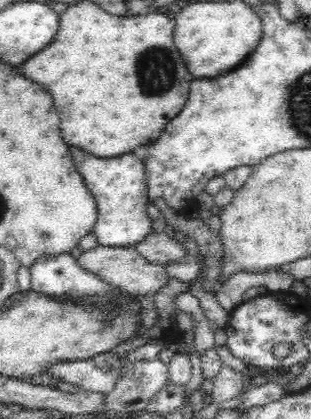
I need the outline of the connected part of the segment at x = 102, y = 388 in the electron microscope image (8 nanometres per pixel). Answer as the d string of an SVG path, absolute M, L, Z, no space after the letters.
M84 359L68 360L68 362L60 360L44 372L63 379L68 384L78 386L80 391L109 395L116 388L122 369L105 372L96 367L92 359Z

